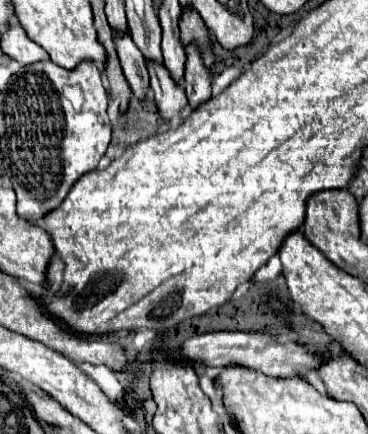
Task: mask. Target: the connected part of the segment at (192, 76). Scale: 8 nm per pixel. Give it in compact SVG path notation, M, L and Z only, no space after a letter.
M198 44L186 46L186 64L184 64L184 82L186 82L186 96L188 104L196 108L198 104L206 102L210 94L210 72L204 66L202 54Z

